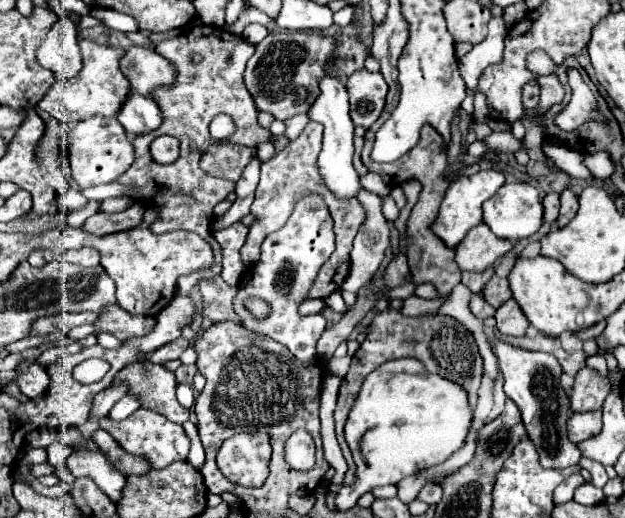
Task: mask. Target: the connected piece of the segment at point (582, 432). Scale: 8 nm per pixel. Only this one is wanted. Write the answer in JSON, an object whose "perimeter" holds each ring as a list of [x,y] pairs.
{"perimeter":[[[602,409],[586,413],[572,413],[568,418],[568,438],[570,442],[578,444],[602,429]]]}

